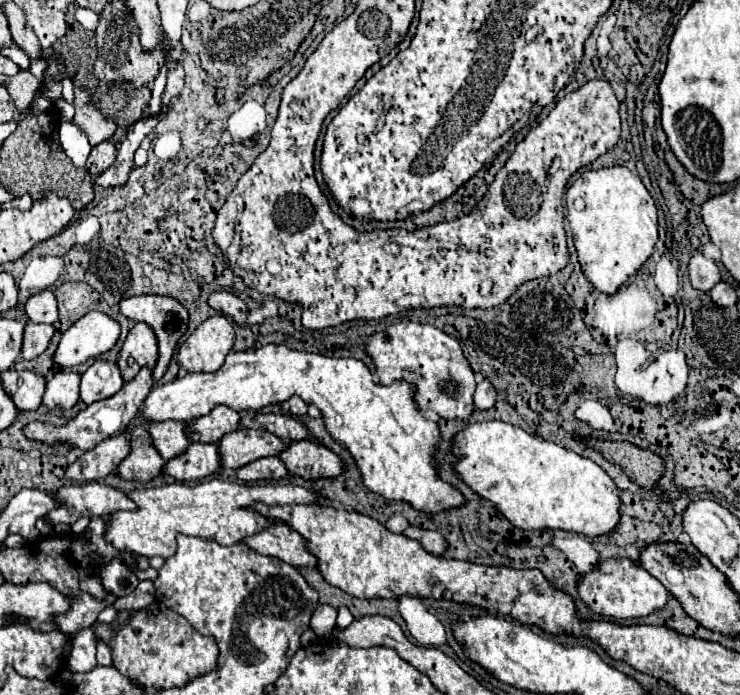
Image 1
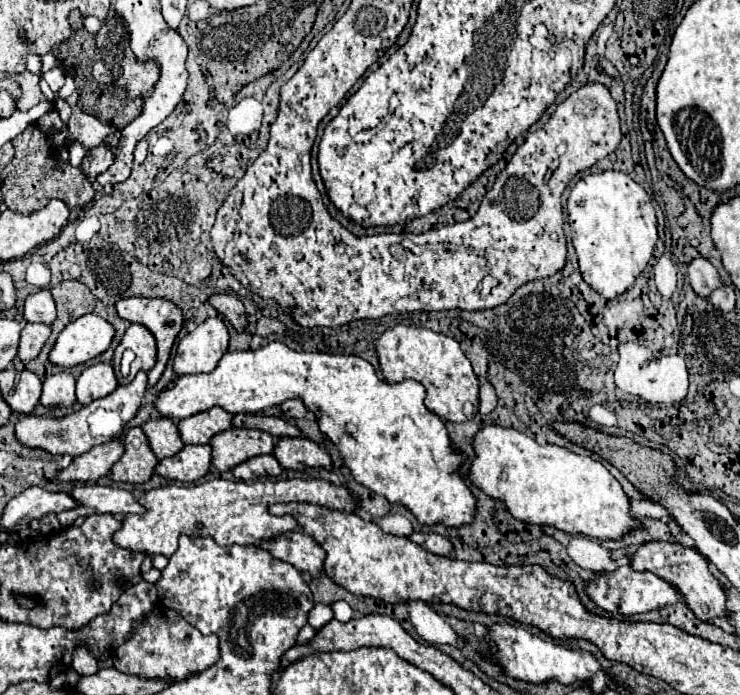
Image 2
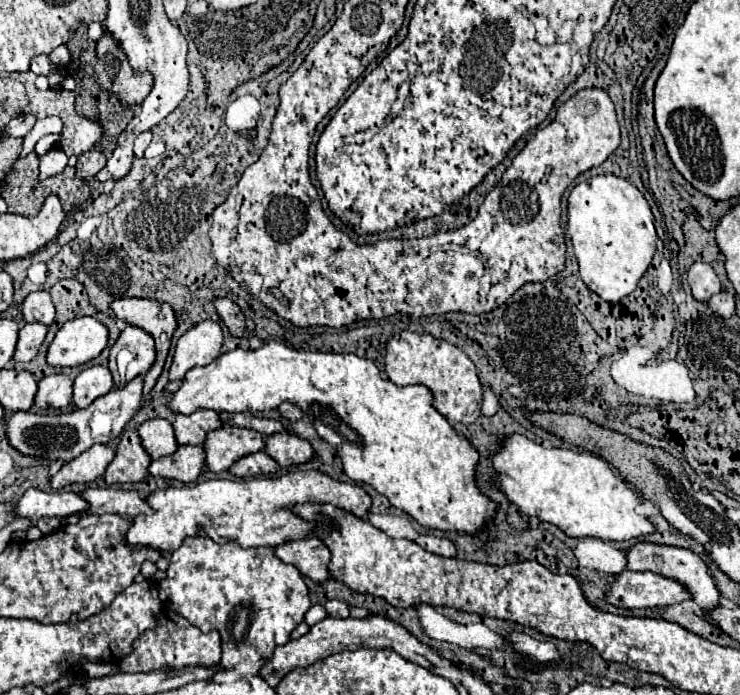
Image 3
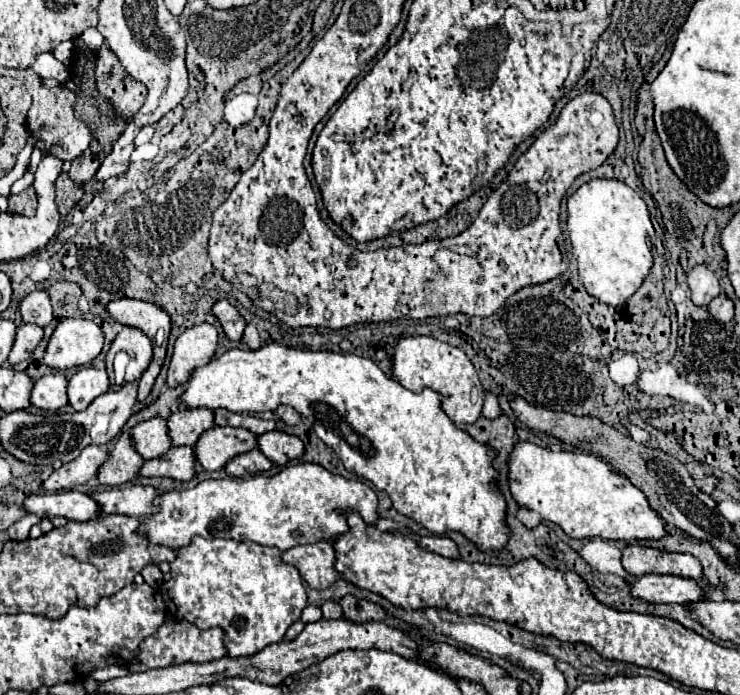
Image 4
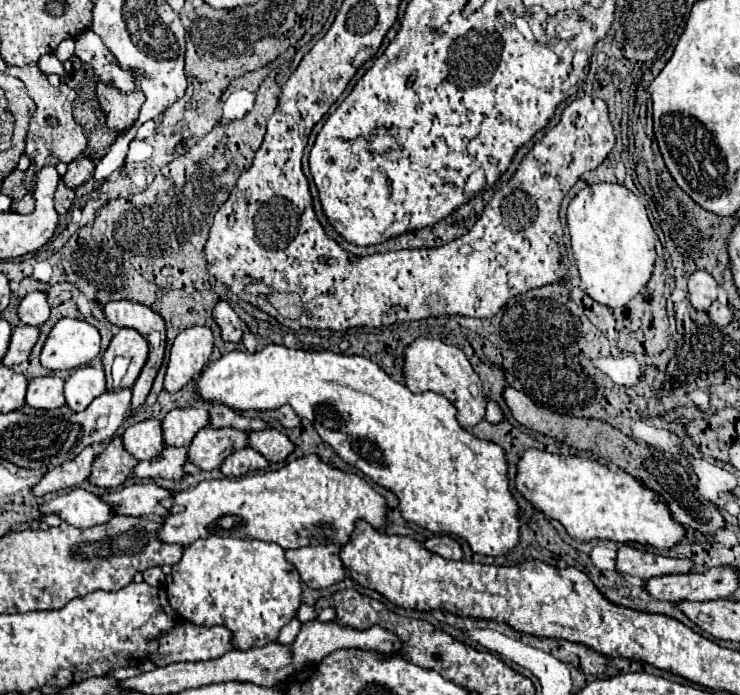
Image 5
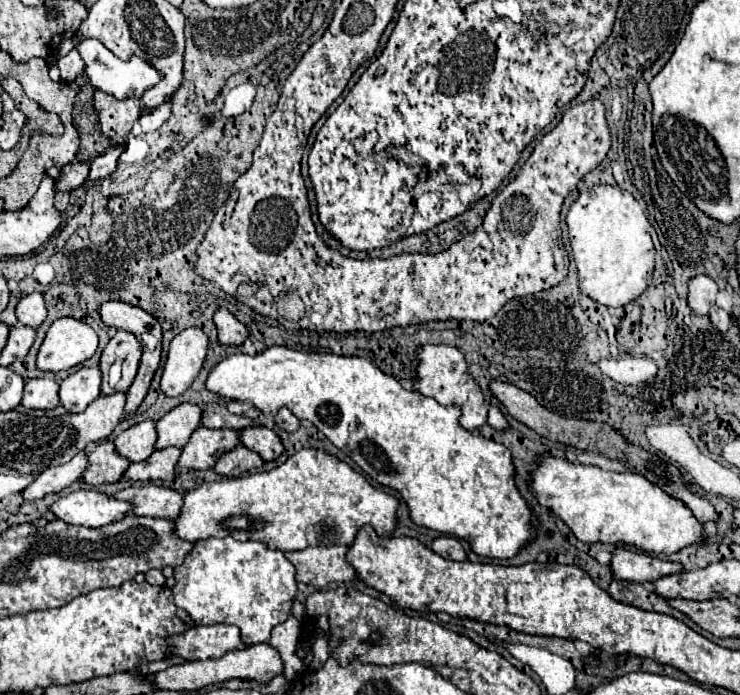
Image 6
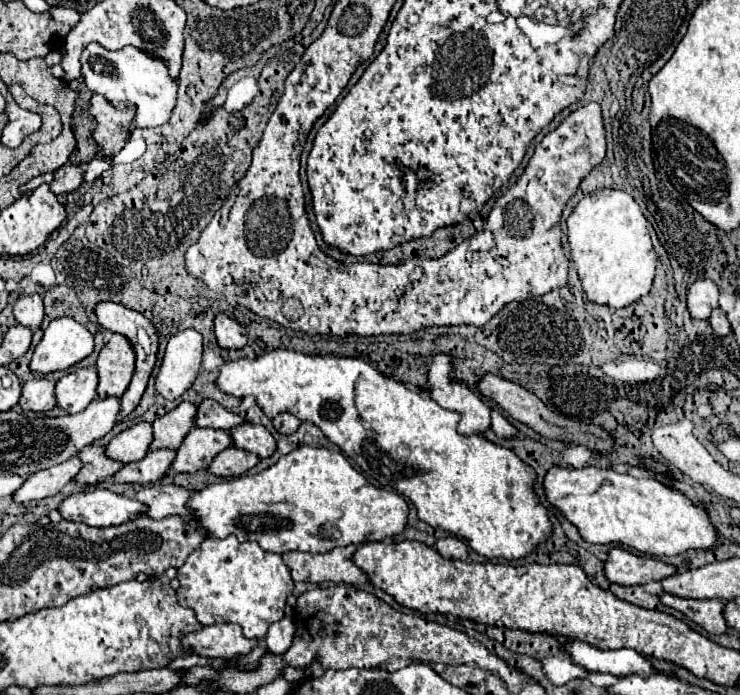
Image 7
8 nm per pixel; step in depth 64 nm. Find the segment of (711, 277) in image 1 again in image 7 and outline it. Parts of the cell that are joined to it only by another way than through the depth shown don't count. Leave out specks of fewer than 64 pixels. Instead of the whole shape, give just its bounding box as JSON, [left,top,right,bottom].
[688,280,718,320]

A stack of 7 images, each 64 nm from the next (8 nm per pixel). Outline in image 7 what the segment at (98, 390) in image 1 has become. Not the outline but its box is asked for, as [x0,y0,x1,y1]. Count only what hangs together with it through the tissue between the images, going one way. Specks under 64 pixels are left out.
[54,366,98,414]

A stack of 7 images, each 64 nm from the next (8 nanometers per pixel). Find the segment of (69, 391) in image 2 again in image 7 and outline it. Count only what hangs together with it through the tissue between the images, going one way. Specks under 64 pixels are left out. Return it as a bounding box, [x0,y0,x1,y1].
[18,378,56,412]

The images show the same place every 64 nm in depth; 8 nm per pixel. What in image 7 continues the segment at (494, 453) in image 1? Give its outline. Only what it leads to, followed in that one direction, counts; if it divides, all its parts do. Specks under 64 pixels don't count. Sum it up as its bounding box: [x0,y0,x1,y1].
[544,466,718,556]

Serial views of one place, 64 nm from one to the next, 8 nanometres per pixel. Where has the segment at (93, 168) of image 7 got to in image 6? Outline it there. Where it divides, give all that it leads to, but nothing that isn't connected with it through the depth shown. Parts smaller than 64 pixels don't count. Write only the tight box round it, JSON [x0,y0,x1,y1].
[88,146,124,180]

